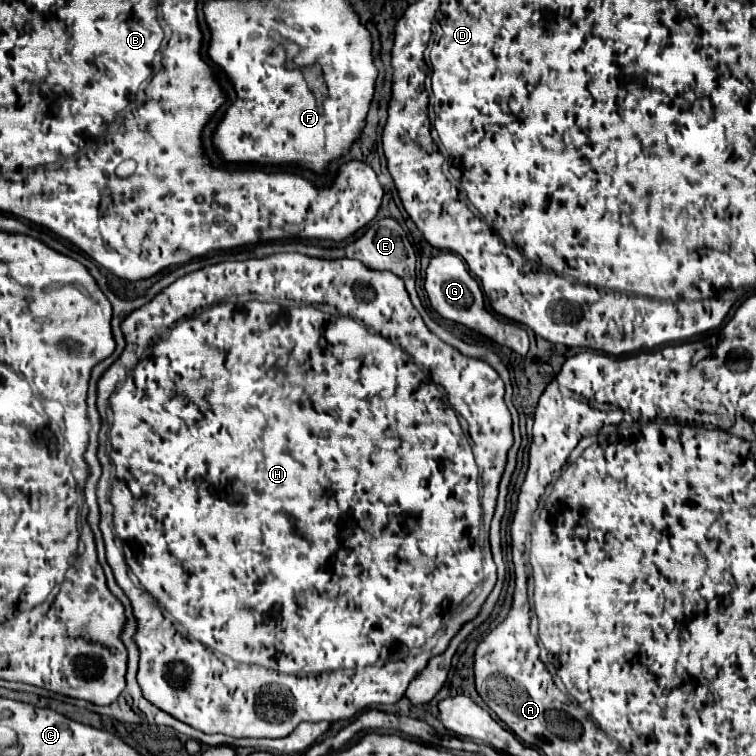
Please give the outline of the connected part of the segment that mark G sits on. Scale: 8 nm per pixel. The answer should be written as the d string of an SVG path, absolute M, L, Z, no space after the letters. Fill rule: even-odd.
M439 253L435 257L431 257L429 267L425 271L425 291L429 295L429 301L433 305L433 309L445 317L451 319L455 323L461 323L489 339L493 339L499 345L505 345L509 349L513 349L519 355L527 355L529 351L529 335L523 327L513 325L513 323L503 323L497 317L493 317L485 305L483 305L483 295L479 289L479 283L471 277L471 273L467 271L465 263L453 255L453 253Z

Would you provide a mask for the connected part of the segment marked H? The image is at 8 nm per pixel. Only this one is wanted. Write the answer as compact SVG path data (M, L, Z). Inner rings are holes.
M275 253L275 255L267 255L267 257L261 257L261 259L245 259L245 261L225 261L225 263L217 263L217 265L207 265L207 267L203 267L203 269L199 269L199 271L193 271L193 273L187 273L187 275L183 275L183 277L179 277L179 279L177 279L177 281L175 281L175 283L171 283L171 285L169 285L169 287L165 287L165 289L163 289L163 291L161 291L161 293L157 293L157 295L155 295L155 297L153 297L153 299L151 299L151 301L149 301L149 303L147 303L147 305L143 305L143 307L139 307L139 309L135 309L135 311L133 311L133 313L131 313L131 315L127 315L127 321L123 321L123 335L125 335L125 341L127 341L127 345L125 345L125 351L123 351L123 353L121 353L121 357L119 357L119 359L117 359L117 361L115 361L115 363L113 363L113 365L111 365L111 367L109 367L109 369L107 369L107 371L105 371L105 373L103 373L103 375L101 375L101 379L99 379L99 381L97 381L97 409L99 409L99 415L100 415L100 416L101 416L101 417L103 417L103 424L102 424L102 427L101 427L101 430L100 430L100 431L99 431L99 449L98 449L98 451L97 451L97 453L99 453L99 455L97 455L97 459L99 459L99 463L101 463L101 469L103 469L103 473L101 473L101 479L99 479L99 483L97 483L97 501L99 501L99 511L101 511L101 521L99 521L99 529L101 529L101 533L103 533L103 541L105 541L105 555L107 555L107 563L109 563L109 567L111 567L111 569L113 569L113 577L115 577L115 581L117 581L117 585L119 585L119 587L121 587L121 589L123 589L123 591L125 591L125 595L127 595L127 597L129 597L129 601L131 601L131 607L133 607L133 615L135 615L135 619L137 619L137 631L135 631L135 635L133 635L133 641L135 641L135 645L137 645L137 649L139 649L139 671L137 671L137 681L139 681L139 687L141 687L141 689L143 689L143 697L147 697L147 701L151 701L151 703L153 703L153 705L155 705L155 707L159 707L159 709L163 709L163 711L165 711L165 713L169 713L169 715L171 715L171 717L175 717L175 719L179 719L179 721L183 721L183 723L187 723L187 725L191 725L191 727L195 727L195 729L199 729L199 731L203 731L203 733L223 733L223 735L231 735L231 737L267 737L267 739L279 739L279 737L287 737L287 735L291 735L291 733L293 733L293 731L295 731L295 727L297 727L297 725L299 725L299 723L303 723L303 721L313 721L313 723L315 723L315 721L329 721L329 723L333 723L333 721L339 721L339 719L351 719L351 717L353 717L353 715L355 715L355 713L359 713L359 711L361 711L361 709L365 709L365 707L369 707L369 705L393 705L393 703L397 703L397 701L399 701L399 699L401 699L401 697L403 697L403 695L405 695L405 691L407 691L407 687L409 687L409 683L411 683L411 681L413 681L413 679L415 679L415 677L417 677L417 675L419 675L419 673L421 673L421 671L423 671L423 669L425 669L425 667L427 667L427 661L429 661L429 659L431 659L431 657L435 657L435 655L439 655L439 653L443 653L443 651L445 651L445 649L447 649L447 645L449 645L449 641L451 641L451 637L455 637L455 633L457 633L457 631L459 631L459 629L461 629L461 627L463 627L463 625L465 625L465 623L467 623L467 621L471 621L471 619L475 619L475 617L477 617L477 615L479 615L479 611L481 611L481 607L483 607L483 601L486 601L486 599L487 599L487 597L488 597L488 595L489 595L489 594L490 594L490 592L491 592L491 591L492 591L492 589L493 589L493 588L494 588L494 585L495 585L495 582L496 582L496 580L497 580L497 574L496 574L496 573L497 573L497 572L496 572L496 571L497 571L497 568L496 568L496 565L495 565L495 563L494 563L494 561L493 561L493 557L492 557L492 553L491 553L491 549L490 549L490 544L489 544L489 539L488 539L488 537L489 537L489 530L490 530L490 523L491 523L491 520L492 520L492 517L493 517L493 515L494 515L494 512L495 512L495 508L496 508L496 503L497 503L497 497L498 497L498 493L499 493L499 490L498 490L498 486L499 486L499 483L500 483L500 481L501 481L501 477L503 477L503 471L505 471L505 465L507 465L507 451L509 451L509 449L511 449L511 445L513 445L513 429L511 429L511 413L509 413L509 409L507 409L507 405L505 405L505 401L503 401L503 395L505 395L505 385L503 385L503 381L501 381L501 377L499 377L499 375L497 375L497 371L495 371L495 369L493 369L493 367L491 367L491 365L489 365L489 363L485 363L485 361L481 361L481 359L475 359L475 357L467 357L467 355L463 355L463 353L461 353L461 351L459 351L459 349L455 349L455 347L453 347L453 345L447 345L447 343L445 343L445 341L441 341L441 339L439 339L439 337L437 337L437 335L433 335L433 333L431 333L431 331L429 331L429 329L427 329L427 325L425 325L425 323L423 323L423 319L421 319L421 315L419 315L419 313L417 313L417 311L415 311L415 309L413 309L413 305L411 305L411 299L409 299L409 293L407 293L407 291L405 291L405 285L403 285L403 279L399 279L399 277L397 277L397 275L395 275L395 273L391 273L391 271L373 271L373 269L369 269L369 267L367 267L367 265L363 265L363 263L361 263L361 261L357 261L357 259L347 259L347 257L343 257L343 259L317 259L317 257L307 257L307 255L301 255L301 253ZM245 297L257 297L257 299L259 299L259 301L231 301L231 299L245 299ZM433 377L439 377L439 385L437 385L437 383L435 383L435 381L433 381ZM107 399L109 399L109 405L111 405L111 411L113 411L113 423L111 423L111 429L110 429L110 424L108 424L108 422L107 422L107 419L105 419L105 411L107 411ZM455 413L459 413L459 415L463 415L463 417L465 417L465 421L467 421L467 423L469 423L469 435L471 435L471 439L473 439L473 443L475 443L475 445L473 445L473 453L475 453L475 459L477 459L477 463L479 463L479 467L481 467L481 471L483 471L483 473L482 473L482 485L483 485L483 493L484 493L484 495L483 495L483 498L481 498L481 497L480 497L480 491L479 491L479 485L477 485L477 481L479 481L479 480L480 480L480 478L479 478L479 474L480 474L480 473L479 473L479 469L477 469L477 463L475 463L475 459L473 459L473 455L471 455L471 445L469 445L469 442L471 442L471 441L470 441L470 437L469 437L469 435L468 435L468 434L467 434L467 433L464 433L464 431L463 431L463 429L461 429L461 423L459 423L459 419L457 419L457 417L455 417ZM108 436L109 436L109 443L111 443L111 453L109 453L109 451L105 451L105 443L107 443L107 441L108 441ZM125 561L127 561L127 565L129 565L129 569L131 569L131 573L133 573L133 575L135 575L135 577L137 577L137 579L139 579L139 583L141 583L141 585L143 585L143 589L145 589L145 591L147 591L147 593L149 593L149 595L145 595L145 593L143 593L143 589L139 589L139 587L135 587L135 585L133 585L133 583L131 583L131 579L129 579L129 575L127 575L127 567L125 567ZM479 583L481 583L481 587L480 587L480 588L479 588L479 591L477 591L477 595L475 595L475 597L473 597L473 595L471 595L471 597L469 597L469 599L467 599L467 601L463 601L463 599L465 599L465 597L467 597L467 595L469 595L469 593L471 593L471 589L475 589L475 587L477 587L477 585L479 585ZM433 635L435 635L435 645L431 645L431 647L427 647L427 649L423 649L423 647L425 647L425 643L427 643L427 641L429 641L429 639L431 639L431 637L433 637Z

